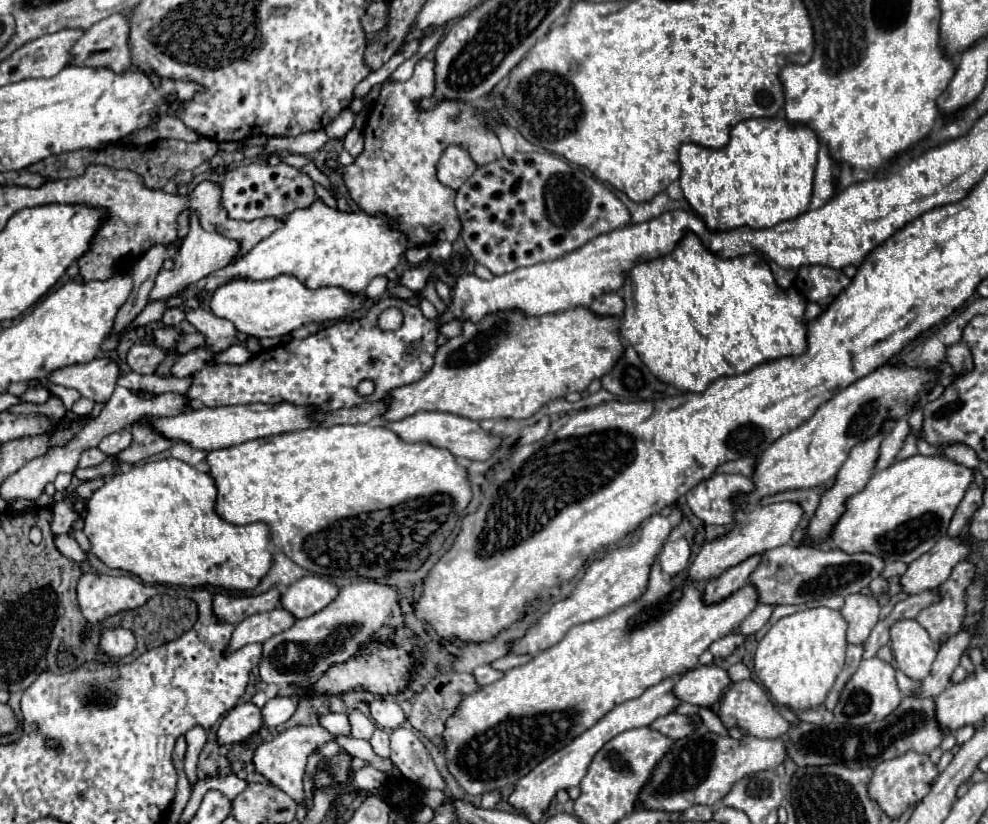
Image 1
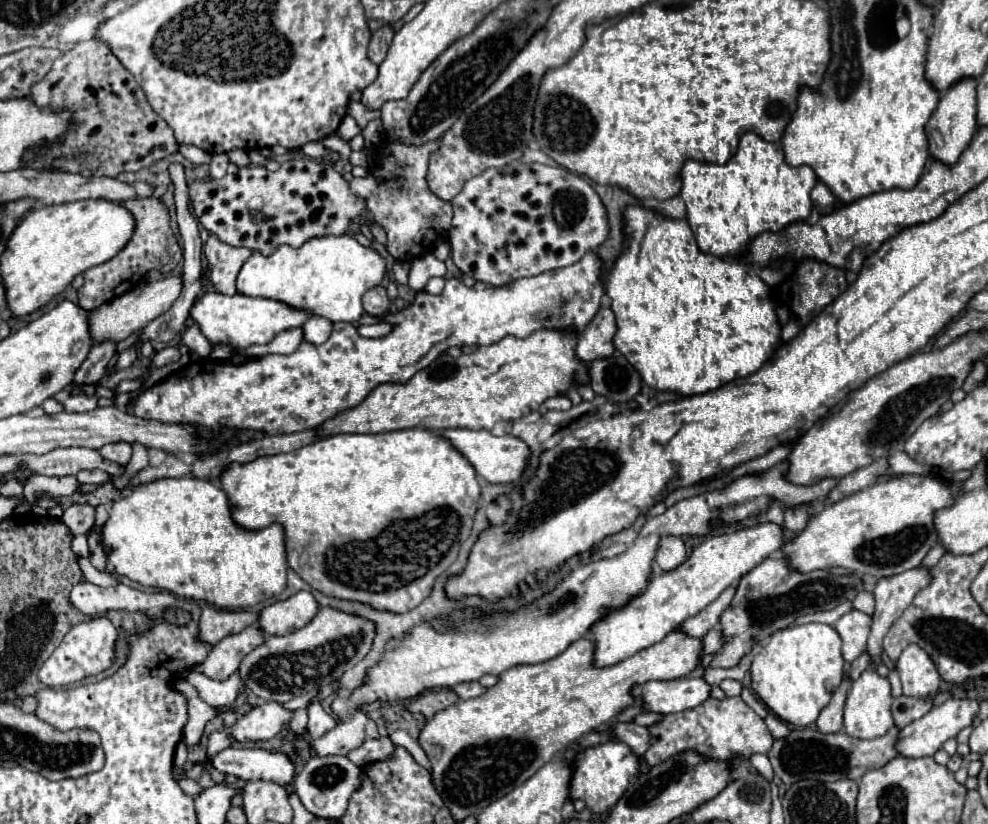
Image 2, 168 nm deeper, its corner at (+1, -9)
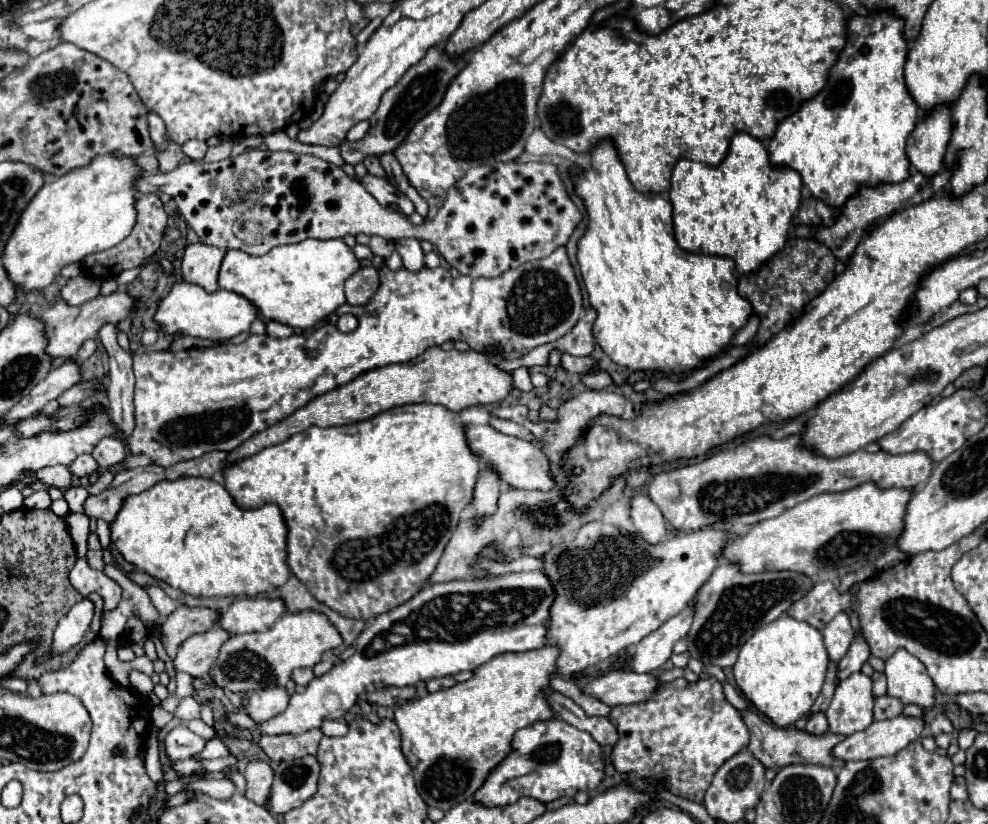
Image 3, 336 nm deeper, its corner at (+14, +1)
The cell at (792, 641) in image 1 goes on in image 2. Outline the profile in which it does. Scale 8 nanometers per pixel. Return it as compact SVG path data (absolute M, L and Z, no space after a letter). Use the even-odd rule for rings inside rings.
M810 622L778 630L752 660L752 688L780 720L794 726L810 726L816 722L820 710L830 702L844 676L844 658L840 648L842 638L828 624Z

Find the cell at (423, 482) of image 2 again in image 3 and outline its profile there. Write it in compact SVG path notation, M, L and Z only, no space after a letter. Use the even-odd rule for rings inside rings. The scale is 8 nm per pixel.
M405 404L405 406L397 406L391 408L387 412L381 412L369 420L361 420L355 424L345 424L345 426L333 426L333 428L319 428L319 426L311 426L305 432L293 434L289 436L285 442L263 448L261 452L257 452L251 458L245 458L233 466L227 466L223 470L225 476L225 488L227 492L235 498L237 506L241 508L259 508L263 504L277 504L283 510L285 522L289 526L289 538L287 538L287 548L289 548L289 568L291 572L307 586L307 590L325 606L329 606L331 610L339 612L345 618L355 618L355 620L363 620L363 622L371 622L375 620L379 614L389 612L393 608L397 608L399 604L407 602L411 596L415 596L423 584L429 580L429 576L433 574L433 564L437 566L445 544L449 542L453 530L457 528L459 522L459 514L461 510L471 502L473 498L473 488L477 482L477 474L481 470L481 460L477 454L471 452L469 442L467 442L467 428L461 422L459 412L451 412L445 406L439 404ZM301 532L313 532L313 536L309 536L309 542L321 542L319 546L301 546Z

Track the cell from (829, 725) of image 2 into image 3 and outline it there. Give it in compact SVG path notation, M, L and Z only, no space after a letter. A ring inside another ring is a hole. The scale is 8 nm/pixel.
M817 712L817 714L813 714L813 716L809 718L807 726L805 726L805 732L809 732L809 734L815 734L815 736L819 736L819 734L825 734L827 730L829 730L829 726L827 726L827 718L825 718L825 714L823 714L823 712Z

